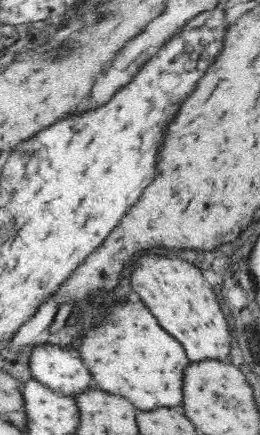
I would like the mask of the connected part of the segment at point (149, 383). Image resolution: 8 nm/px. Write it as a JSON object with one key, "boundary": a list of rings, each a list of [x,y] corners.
{"boundary":[[[118,301],[102,305],[104,319],[80,339],[74,347],[92,373],[100,389],[130,399],[138,409],[152,411],[156,407],[176,407],[182,401],[184,367],[190,363],[182,345],[172,339],[141,301]]]}

